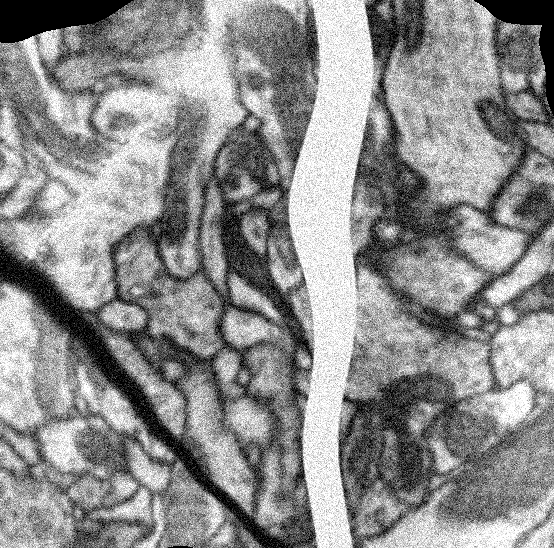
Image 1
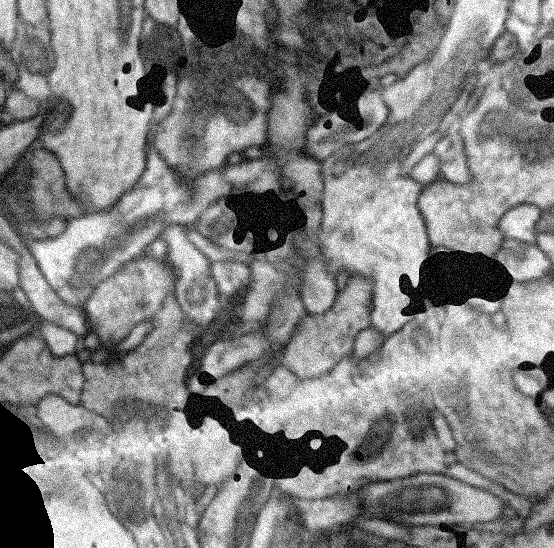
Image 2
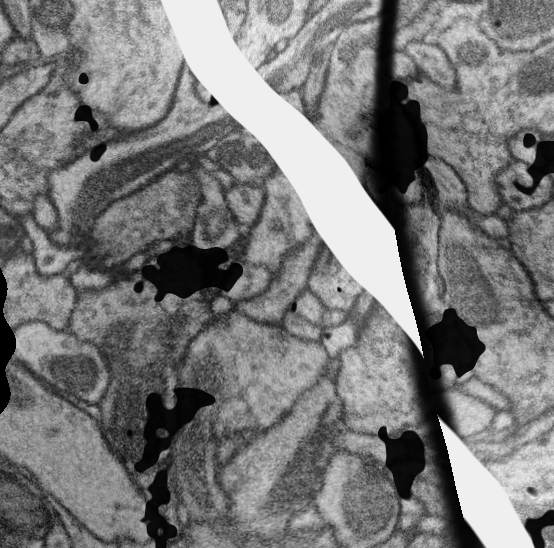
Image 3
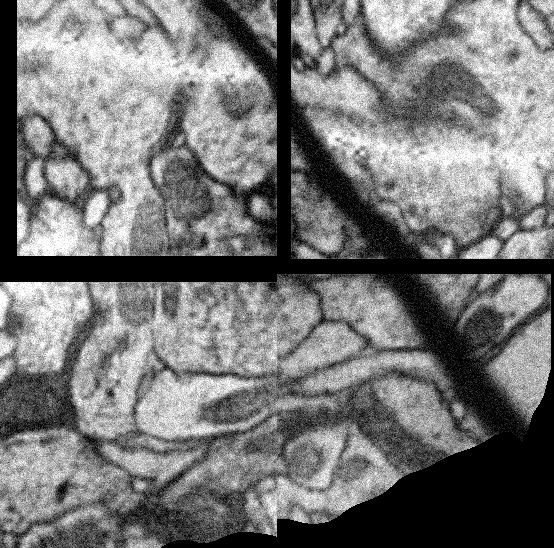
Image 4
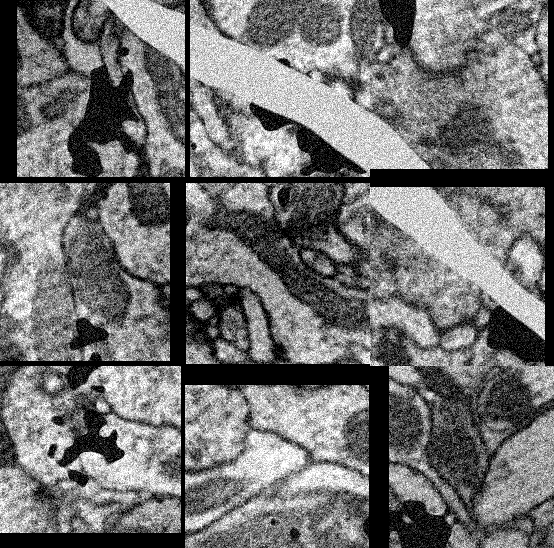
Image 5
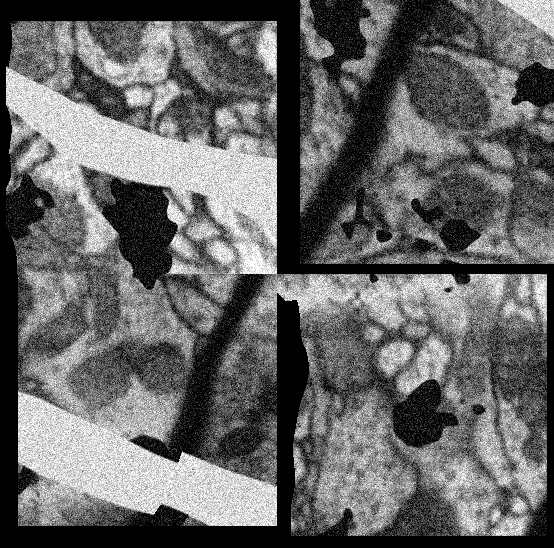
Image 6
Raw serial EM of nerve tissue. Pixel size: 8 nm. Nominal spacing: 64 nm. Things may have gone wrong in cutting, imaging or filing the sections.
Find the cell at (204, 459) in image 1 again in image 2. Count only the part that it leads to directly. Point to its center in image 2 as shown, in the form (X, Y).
(223, 532)

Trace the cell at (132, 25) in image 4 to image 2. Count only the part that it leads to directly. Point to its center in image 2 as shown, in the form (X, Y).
(452, 165)

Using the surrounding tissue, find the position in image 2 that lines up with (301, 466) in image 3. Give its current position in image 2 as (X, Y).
(237, 530)

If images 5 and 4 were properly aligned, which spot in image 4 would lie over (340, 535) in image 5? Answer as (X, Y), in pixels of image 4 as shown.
(396, 423)

